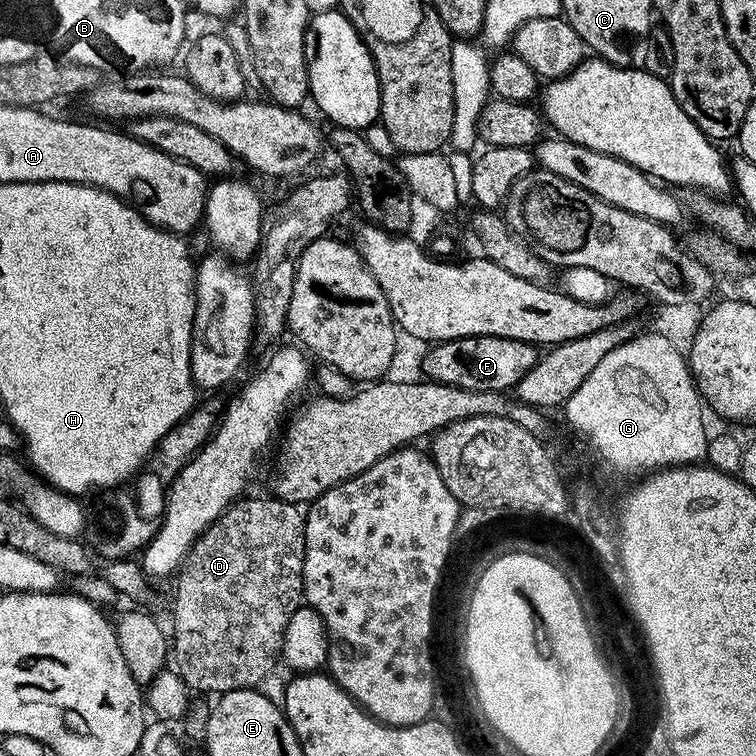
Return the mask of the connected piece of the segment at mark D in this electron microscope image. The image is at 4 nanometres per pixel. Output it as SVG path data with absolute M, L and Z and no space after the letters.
M241 498L233 502L214 523L205 530L188 551L188 557L180 566L175 577L176 601L172 604L172 624L176 627L174 636L174 660L177 660L180 677L188 683L189 689L196 692L216 692L223 694L239 688L256 688L267 678L281 659L284 651L284 631L290 626L290 618L302 607L304 600L304 518L305 513L295 503L288 503L277 498L270 500L248 500Z

